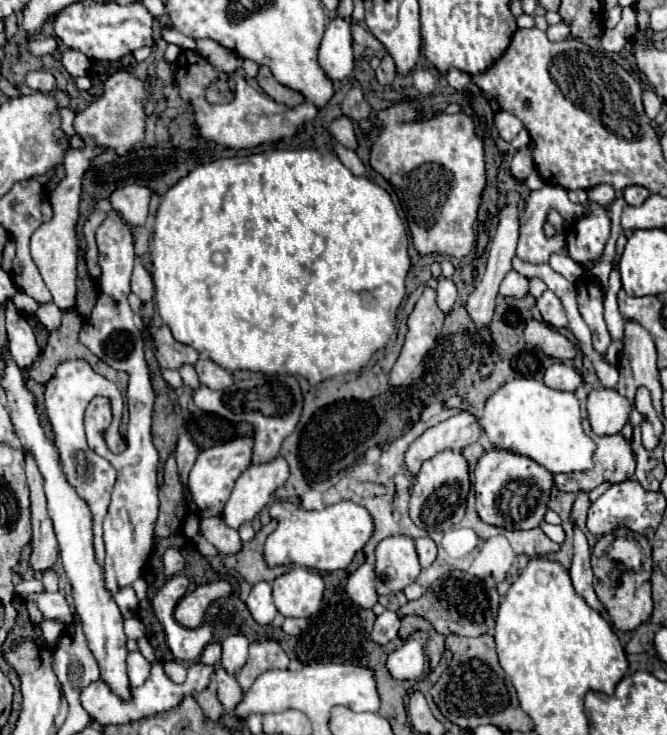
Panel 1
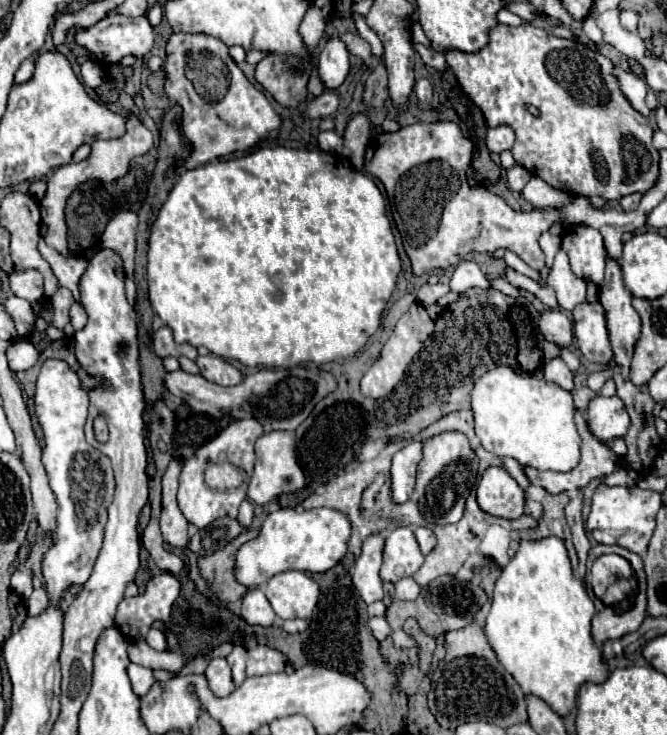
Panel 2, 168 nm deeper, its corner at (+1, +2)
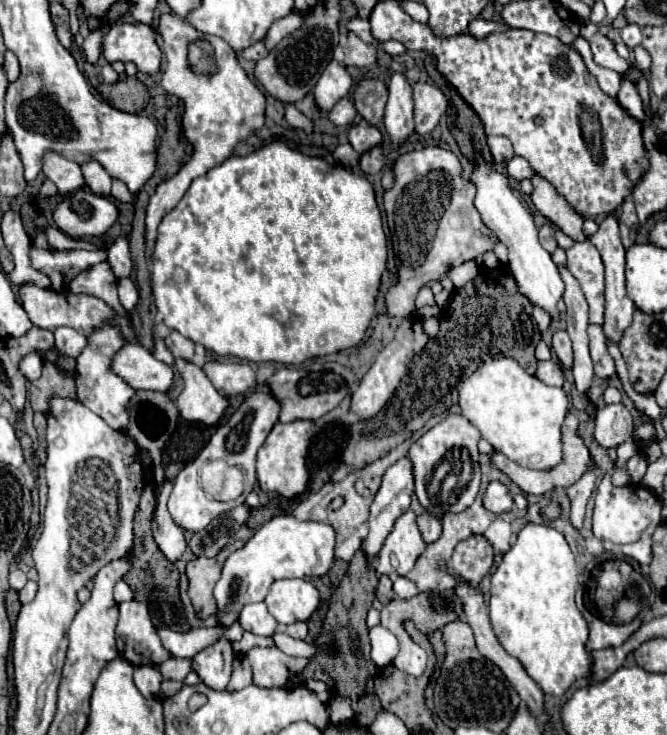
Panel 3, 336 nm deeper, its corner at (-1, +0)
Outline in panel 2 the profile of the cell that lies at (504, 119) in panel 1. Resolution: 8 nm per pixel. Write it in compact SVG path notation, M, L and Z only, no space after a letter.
M501 125L501 127L495 127L495 129L489 129L489 131L487 131L485 143L487 143L487 149L489 149L491 153L497 153L497 155L499 155L499 153L509 151L509 149L513 147L513 143L515 143L515 133L513 133L511 127Z

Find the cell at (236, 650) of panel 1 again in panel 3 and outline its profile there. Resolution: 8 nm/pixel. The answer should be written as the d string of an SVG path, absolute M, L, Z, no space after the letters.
M237 655L233 661L233 675L227 691L239 691L241 687L247 687L247 685L251 685L251 667L245 655Z

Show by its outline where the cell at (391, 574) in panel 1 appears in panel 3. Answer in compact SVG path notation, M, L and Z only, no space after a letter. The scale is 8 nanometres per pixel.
M405 511L389 533L377 557L375 569L379 575L387 575L391 579L407 575L423 551L425 541L421 539L421 533L415 525L415 513Z

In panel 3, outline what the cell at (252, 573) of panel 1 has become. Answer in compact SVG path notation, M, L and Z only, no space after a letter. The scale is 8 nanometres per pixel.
M225 547L215 559L197 557L189 561L187 565L187 577L189 577L189 597L199 611L201 619L207 619L211 613L217 611L217 603L213 597L213 587L221 577L223 563L227 555L231 553L229 547Z

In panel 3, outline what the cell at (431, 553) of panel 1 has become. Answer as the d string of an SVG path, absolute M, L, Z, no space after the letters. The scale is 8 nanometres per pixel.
M423 513L417 517L417 525L421 531L421 537L425 543L435 543L441 535L441 521L429 513Z

